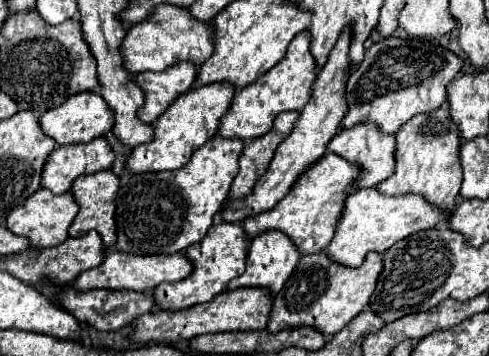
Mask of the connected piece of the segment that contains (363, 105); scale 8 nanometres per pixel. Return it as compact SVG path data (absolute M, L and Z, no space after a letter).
M386 38L366 50L366 58L346 82L348 112L340 128L374 122L380 132L394 134L404 122L422 112L436 110L446 100L448 82L460 72L462 60L450 50L416 38Z

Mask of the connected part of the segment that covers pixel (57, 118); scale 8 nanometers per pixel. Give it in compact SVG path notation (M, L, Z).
M80 92L70 96L62 106L52 108L40 116L40 128L46 136L50 136L56 144L60 146L70 146L70 144L84 144L90 142L98 136L104 136L106 132L112 130L114 124L114 112L108 108L102 96L96 96L92 92Z

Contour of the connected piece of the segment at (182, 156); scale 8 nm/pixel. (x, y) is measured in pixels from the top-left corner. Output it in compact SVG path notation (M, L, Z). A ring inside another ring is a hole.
M208 84L206 88L196 86L190 92L184 92L176 98L174 104L152 124L154 138L148 144L134 146L130 156L124 162L124 170L130 174L144 174L144 172L158 172L158 170L176 170L182 168L194 150L198 150L206 140L210 140L220 124L222 114L228 110L234 88L230 84Z

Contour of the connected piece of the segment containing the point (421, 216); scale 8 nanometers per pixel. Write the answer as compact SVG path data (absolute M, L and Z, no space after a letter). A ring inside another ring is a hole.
M376 188L354 190L346 196L340 220L336 224L334 238L326 246L324 254L340 266L358 268L358 266L362 266L368 252L382 254L398 240L402 240L418 230L428 230L446 218L448 218L448 214L444 214L438 208L432 208L430 204L426 204L426 200L422 196L416 196L416 194L388 198L380 192L376 192Z

